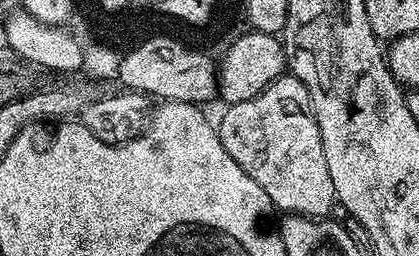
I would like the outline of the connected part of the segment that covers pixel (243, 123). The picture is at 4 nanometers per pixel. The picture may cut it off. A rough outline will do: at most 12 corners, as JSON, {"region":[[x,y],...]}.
{"region":[[283,74],[217,121],[275,209],[331,215],[310,95]]}

